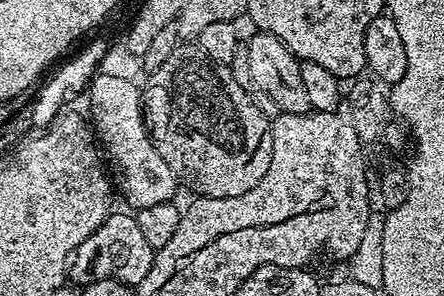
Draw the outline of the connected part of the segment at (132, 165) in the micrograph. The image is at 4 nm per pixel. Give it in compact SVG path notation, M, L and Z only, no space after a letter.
M102 71L91 80L88 86L89 93L90 113L88 112L88 117L105 156L108 161L108 156L110 156L110 161L114 164L115 171L118 172L118 181L116 177L117 192L119 189L123 199L128 204L134 205L135 210L156 207L156 203L174 201L176 197L174 192L180 189L180 185L175 178L172 167L168 167L168 163L164 163L164 159L160 159L160 151L156 151L156 147L150 141L150 132L146 130L146 119L142 116L142 95L139 86L134 86L128 78L121 77L118 73Z

